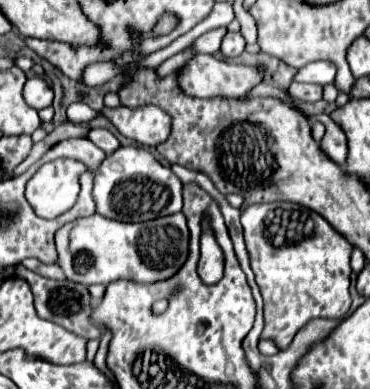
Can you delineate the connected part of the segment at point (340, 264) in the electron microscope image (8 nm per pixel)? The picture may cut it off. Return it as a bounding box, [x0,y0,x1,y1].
[242,202,350,350]

